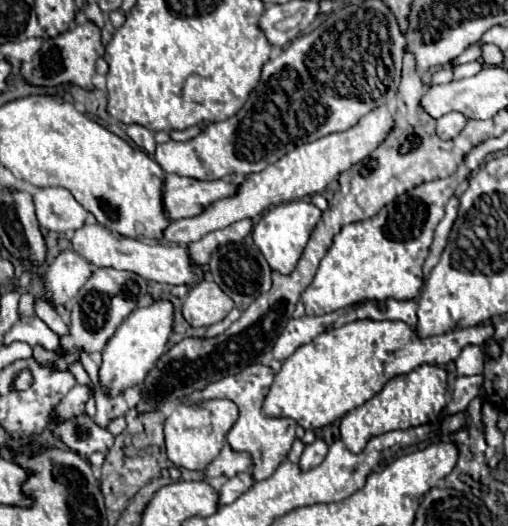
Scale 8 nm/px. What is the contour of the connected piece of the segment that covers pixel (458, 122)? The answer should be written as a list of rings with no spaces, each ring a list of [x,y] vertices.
[[[452,112],[452,114],[444,114],[436,120],[436,134],[442,140],[450,140],[456,138],[456,134],[460,134],[460,130],[466,126],[466,118],[460,112]]]

